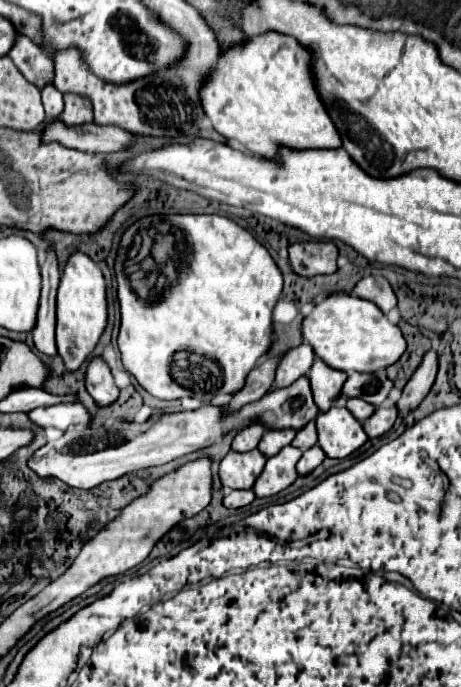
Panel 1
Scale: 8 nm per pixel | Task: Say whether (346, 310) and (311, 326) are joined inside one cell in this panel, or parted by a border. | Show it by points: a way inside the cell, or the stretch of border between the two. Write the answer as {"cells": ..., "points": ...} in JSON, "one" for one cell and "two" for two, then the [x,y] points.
{"cells":"one","points":[[328,322]]}

